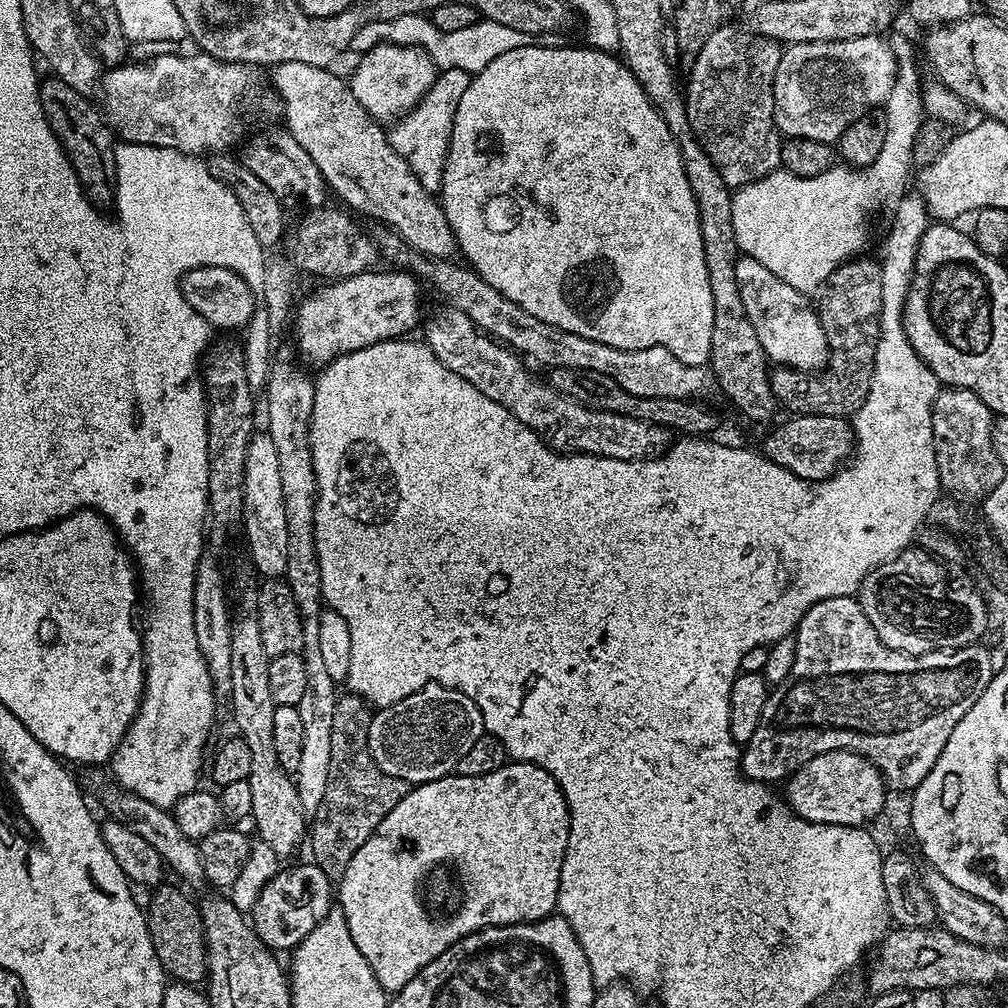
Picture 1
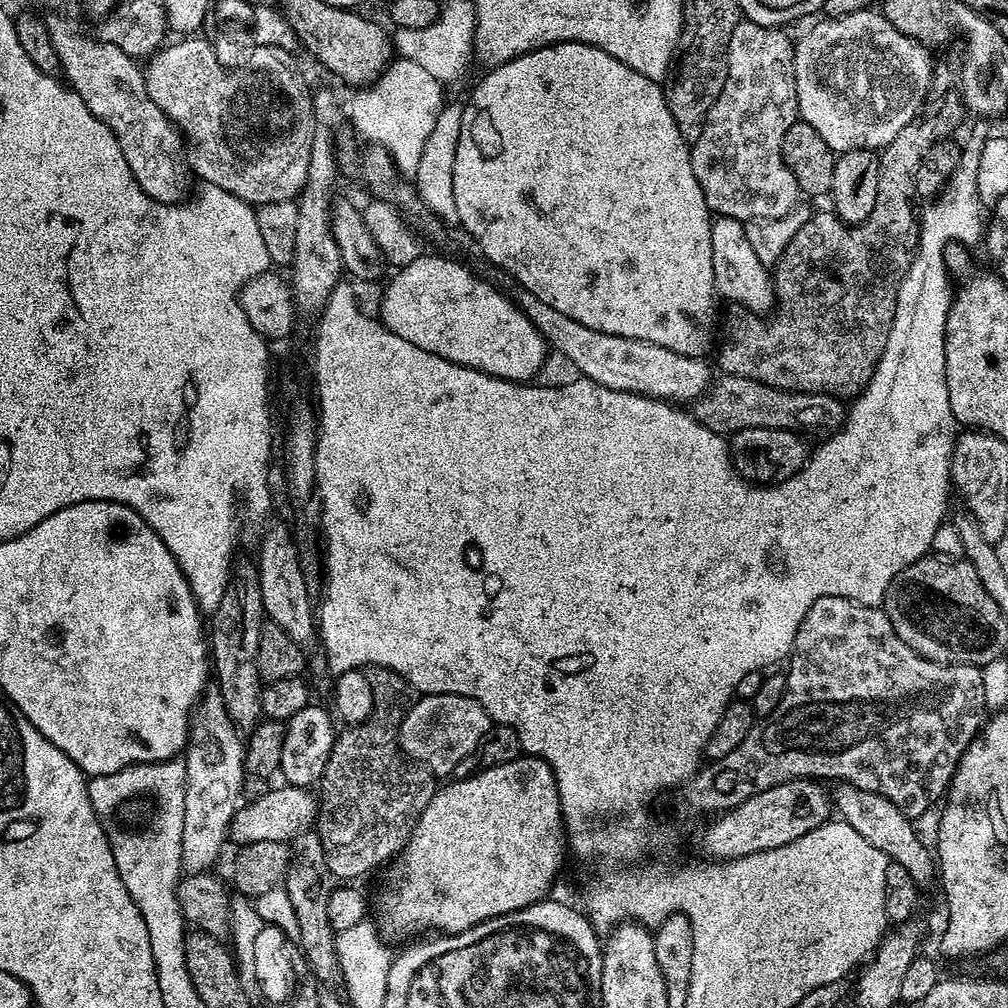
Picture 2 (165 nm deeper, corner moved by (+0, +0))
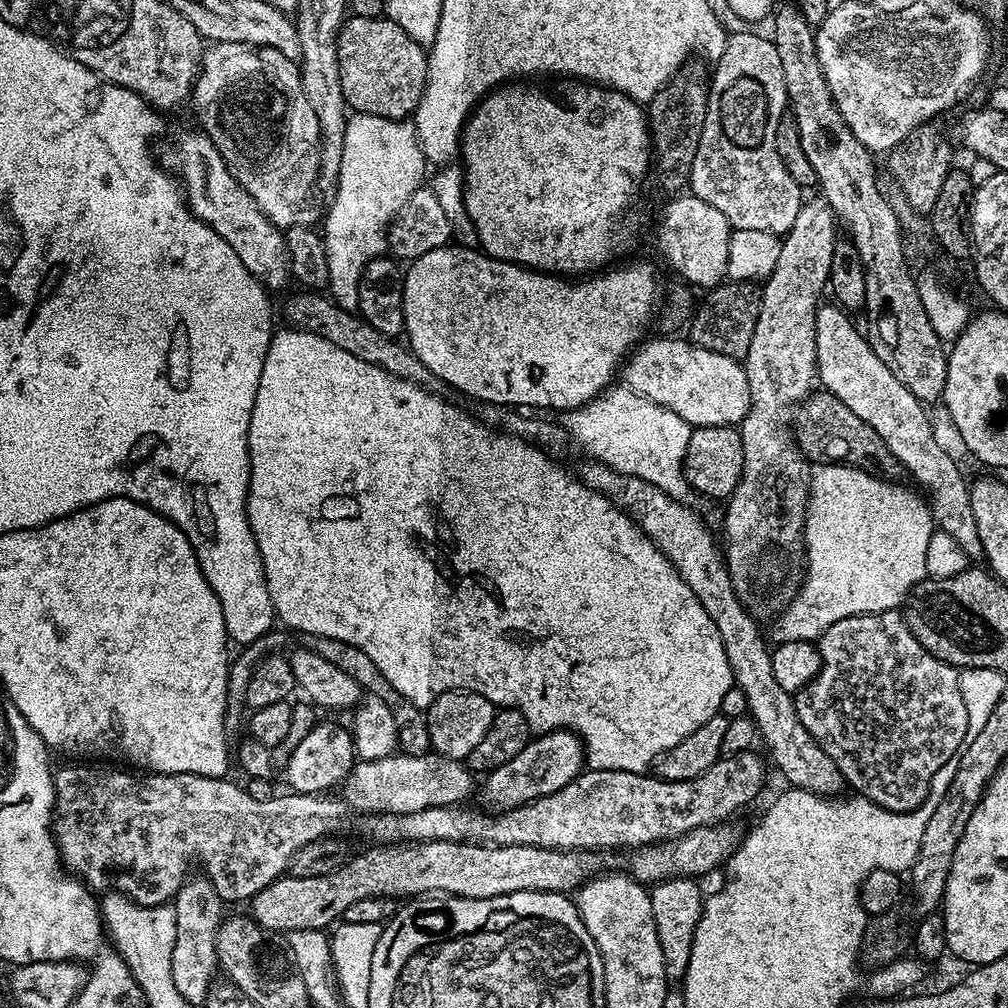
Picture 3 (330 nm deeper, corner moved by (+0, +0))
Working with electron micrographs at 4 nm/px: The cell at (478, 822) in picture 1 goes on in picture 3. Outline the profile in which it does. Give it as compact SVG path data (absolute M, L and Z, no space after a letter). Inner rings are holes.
M545 732L529 739L528 744L506 766L498 766L487 773L484 780L484 800L489 809L517 808L534 802L554 790L562 790L573 778L585 771L584 742L575 732Z

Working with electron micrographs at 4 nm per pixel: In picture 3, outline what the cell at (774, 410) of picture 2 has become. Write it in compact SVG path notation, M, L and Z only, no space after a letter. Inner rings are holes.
M826 390L813 391L797 407L794 413L794 435L800 453L813 465L848 464L851 468L860 468L880 478L900 478L905 475L904 467L894 458L894 454L890 454L886 442L878 438L876 431L862 422L862 418L858 418L858 414L854 414L846 402Z

